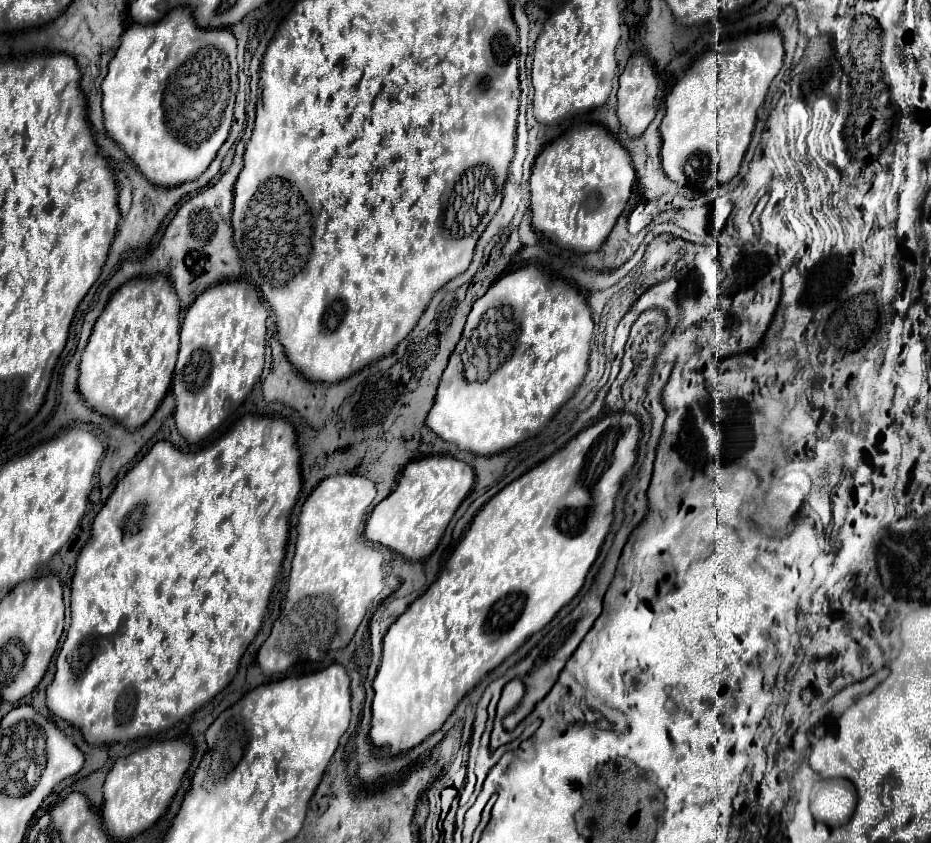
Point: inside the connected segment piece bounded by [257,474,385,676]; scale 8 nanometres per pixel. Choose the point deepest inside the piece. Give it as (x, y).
(335, 577)

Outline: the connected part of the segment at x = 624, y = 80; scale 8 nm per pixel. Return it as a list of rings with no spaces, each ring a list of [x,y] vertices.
[[[635,54],[619,76],[617,118],[623,130],[635,138],[645,132],[655,118],[657,76],[649,58]]]

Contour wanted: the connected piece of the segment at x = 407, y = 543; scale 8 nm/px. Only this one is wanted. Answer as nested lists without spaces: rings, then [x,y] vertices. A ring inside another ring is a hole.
[[[427,456],[409,462],[393,492],[381,500],[367,518],[365,538],[399,552],[407,560],[427,558],[437,548],[455,510],[473,488],[473,482],[473,468],[453,456]]]

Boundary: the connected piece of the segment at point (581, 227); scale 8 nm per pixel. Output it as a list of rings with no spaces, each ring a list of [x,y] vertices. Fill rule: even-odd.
[[[603,126],[572,127],[548,143],[533,164],[529,180],[533,228],[545,236],[557,236],[579,252],[595,252],[623,212],[633,182],[629,152]]]

